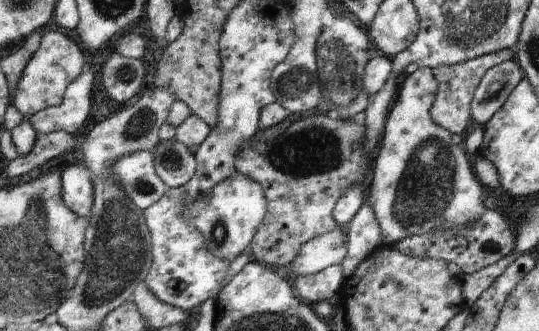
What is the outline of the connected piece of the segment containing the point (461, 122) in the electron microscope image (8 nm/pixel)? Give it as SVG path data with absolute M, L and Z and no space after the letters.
M504 49L454 66L438 66L438 68L434 69L434 76L438 80L438 92L436 100L434 100L432 108L430 108L432 122L436 126L448 130L452 135L462 135L465 130L468 130L468 122L470 122L471 118L470 106L473 102L474 92L476 92L476 88L478 88L478 84L486 75L486 72L502 62L513 59L515 59L514 52L511 49Z

